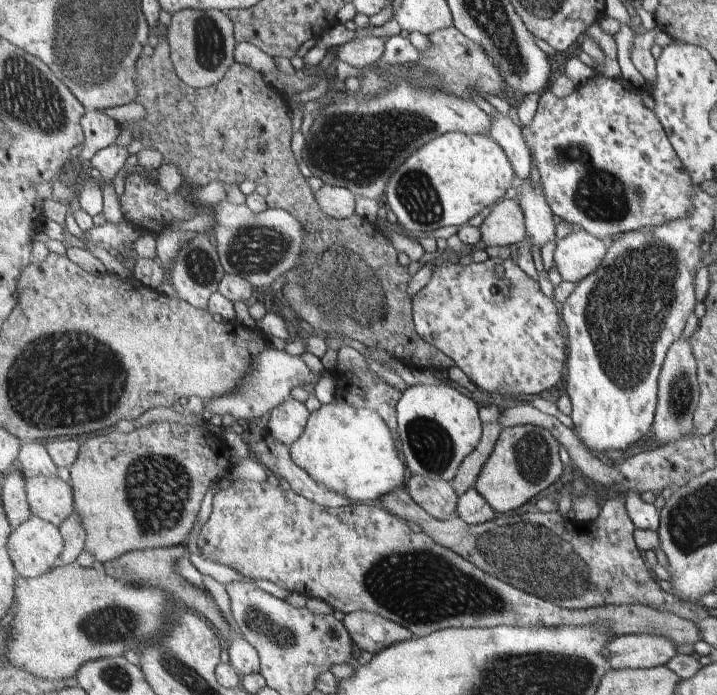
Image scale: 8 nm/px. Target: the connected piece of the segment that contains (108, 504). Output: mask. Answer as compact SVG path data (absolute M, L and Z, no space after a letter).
M198 421L190 424L156 422L136 428L132 433L124 433L117 428L107 435L87 439L69 472L75 506L87 531L86 550L95 556L95 565L100 566L137 549L184 544L197 522L201 500L209 492L211 484L230 474L233 468L231 457L222 435L209 432Z

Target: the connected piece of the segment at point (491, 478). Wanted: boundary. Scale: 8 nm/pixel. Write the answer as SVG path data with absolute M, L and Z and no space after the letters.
M535 425L504 428L479 475L476 489L497 512L513 512L563 476L559 452L561 443L552 430Z

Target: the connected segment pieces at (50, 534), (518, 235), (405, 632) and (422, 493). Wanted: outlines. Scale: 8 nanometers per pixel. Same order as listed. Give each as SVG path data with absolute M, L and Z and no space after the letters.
M32 515L27 522L12 529L8 549L19 576L36 579L55 567L64 544L59 526Z
M517 198L503 199L494 204L480 229L486 246L514 248L528 236L526 212Z
M355 611L344 618L354 643L372 655L414 637L405 625L369 611Z
M409 475L406 487L415 502L435 518L447 520L457 514L460 496L452 483L421 475Z

